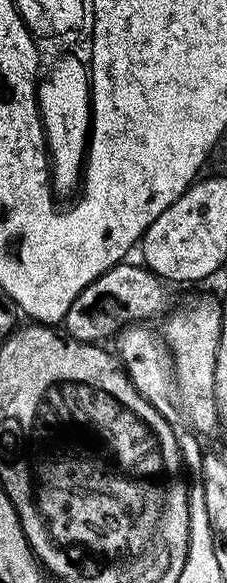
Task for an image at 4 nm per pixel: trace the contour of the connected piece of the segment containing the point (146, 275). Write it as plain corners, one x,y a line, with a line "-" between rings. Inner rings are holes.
121,262
111,270
104,272
78,294
64,316
62,328
74,340
83,344
104,342
104,339
115,337
125,326
133,322
148,322
151,316
163,317
169,311
169,285
154,275
143,263
128,264

